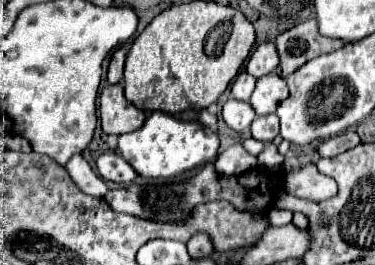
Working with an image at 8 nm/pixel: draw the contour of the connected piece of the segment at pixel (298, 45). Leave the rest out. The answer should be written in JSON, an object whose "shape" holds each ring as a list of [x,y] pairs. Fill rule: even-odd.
{"shape":[[[315,20],[301,22],[301,24],[293,26],[291,30],[279,34],[275,44],[277,44],[277,52],[279,52],[277,74],[281,78],[289,76],[291,72],[295,72],[299,66],[303,66],[307,60],[311,60],[315,56],[329,54],[337,48],[343,48],[341,40],[321,36]]]}

